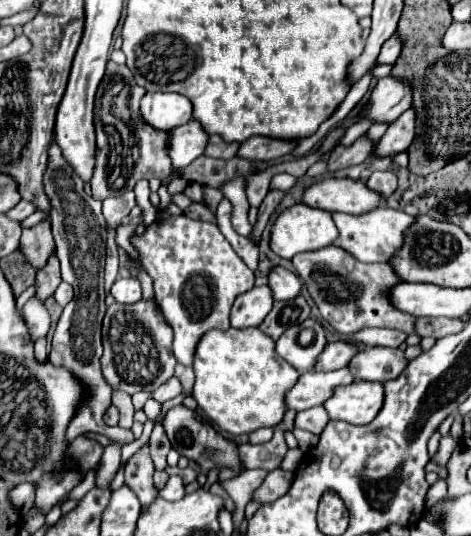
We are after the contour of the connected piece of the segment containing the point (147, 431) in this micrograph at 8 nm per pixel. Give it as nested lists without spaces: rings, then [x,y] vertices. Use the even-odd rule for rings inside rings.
[[[148,419],[144,424],[142,436],[139,439],[135,439],[133,442],[123,446],[121,450],[121,463],[127,464],[135,452],[149,441],[152,429],[153,421]]]

